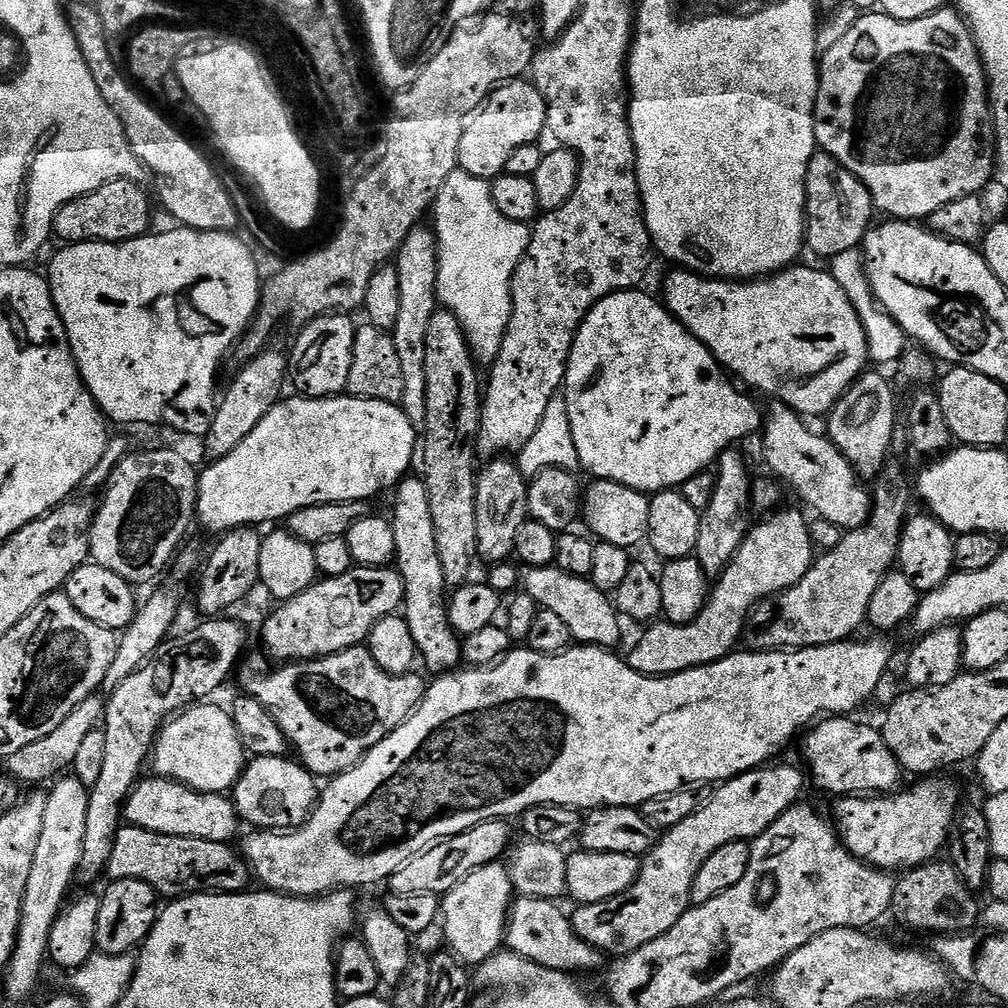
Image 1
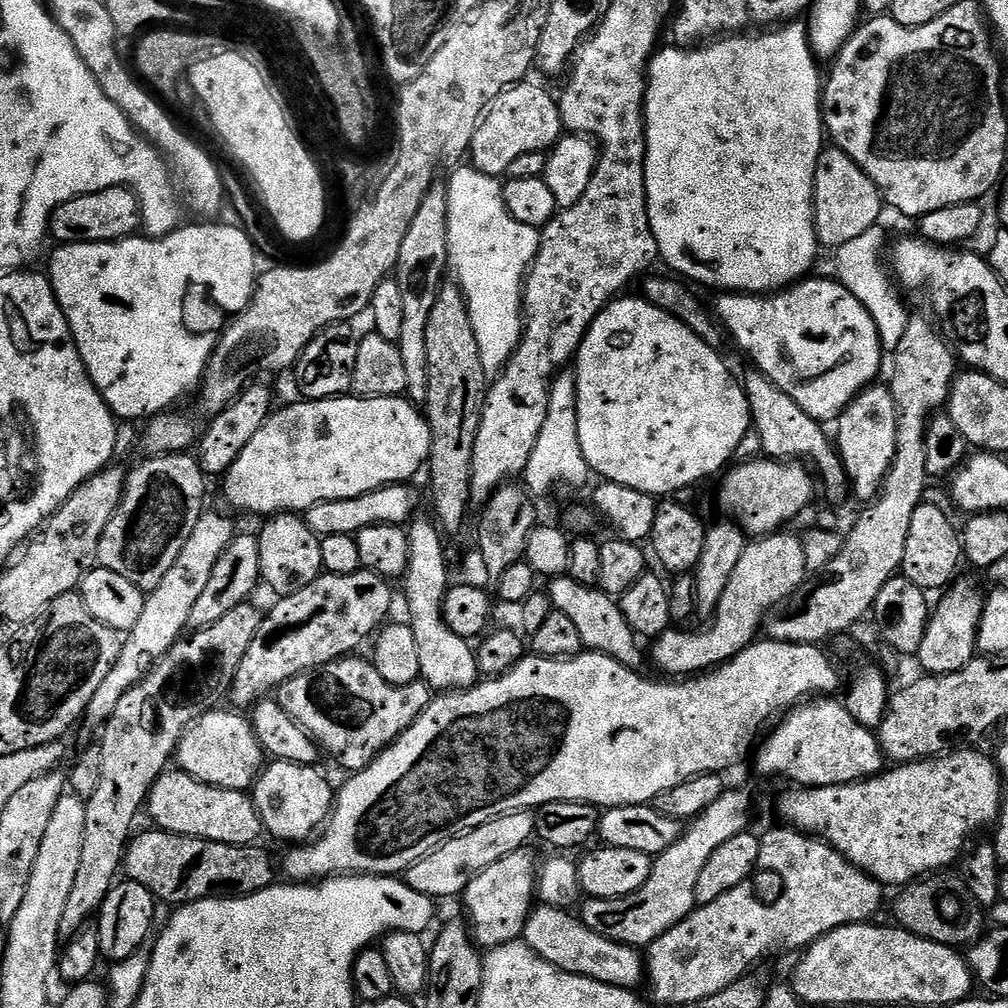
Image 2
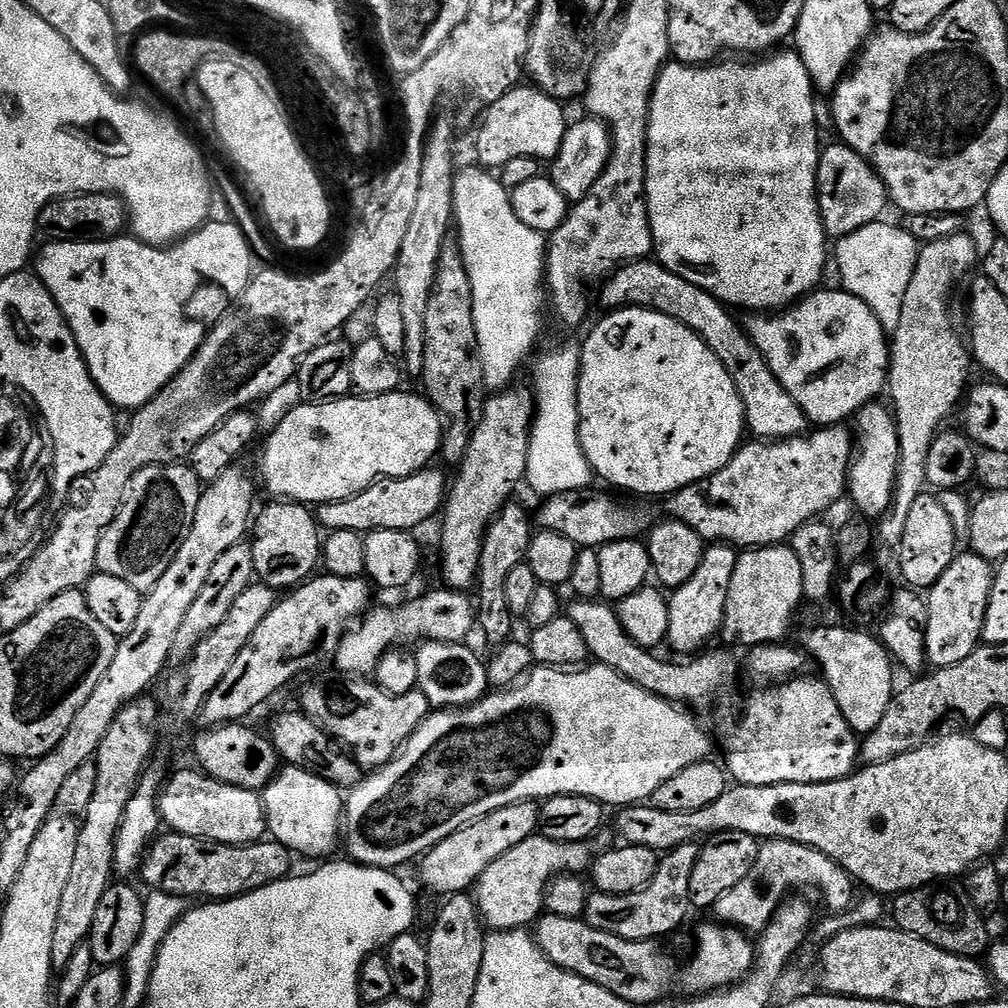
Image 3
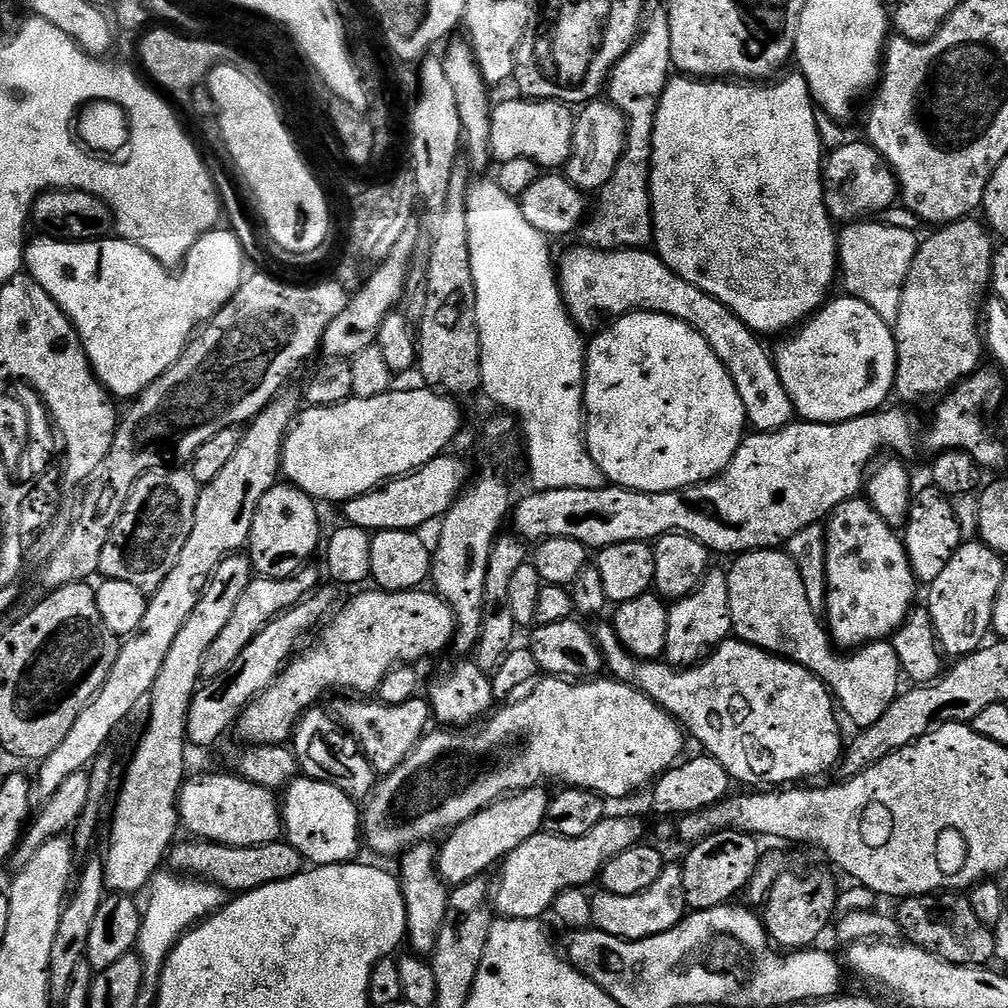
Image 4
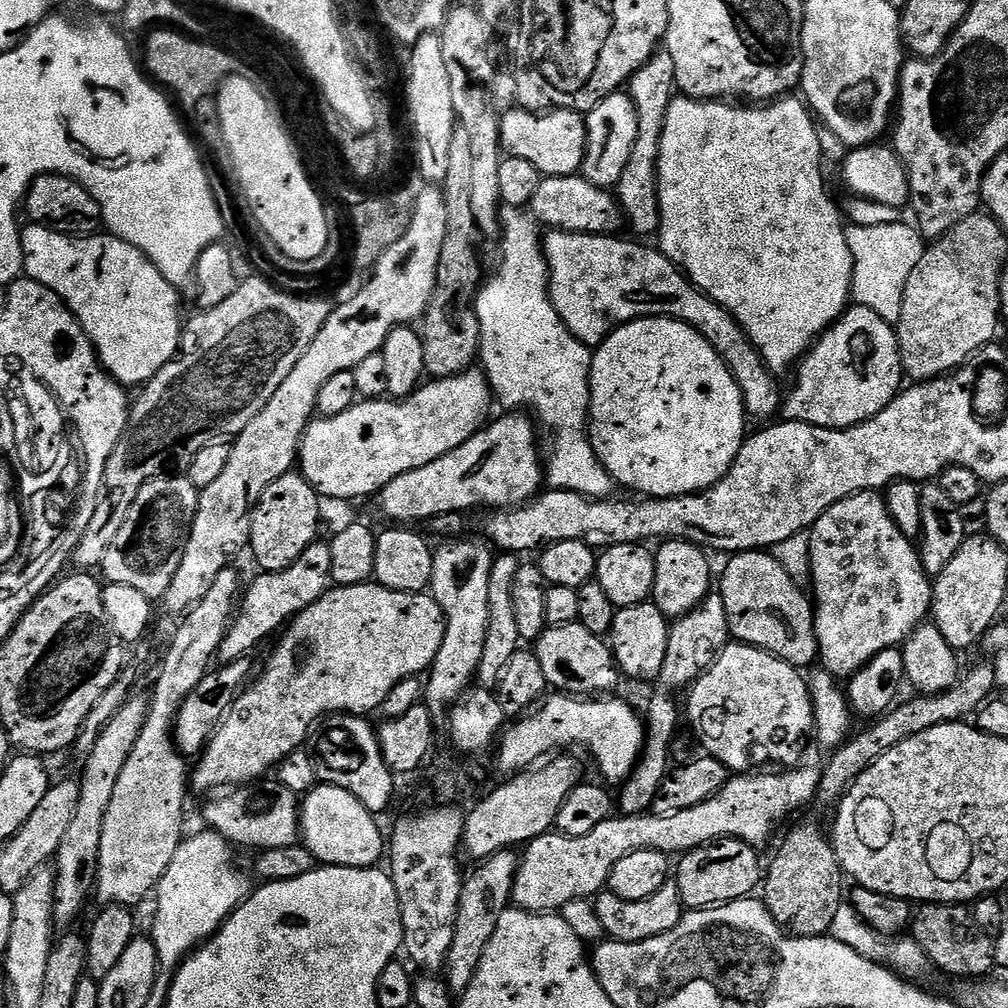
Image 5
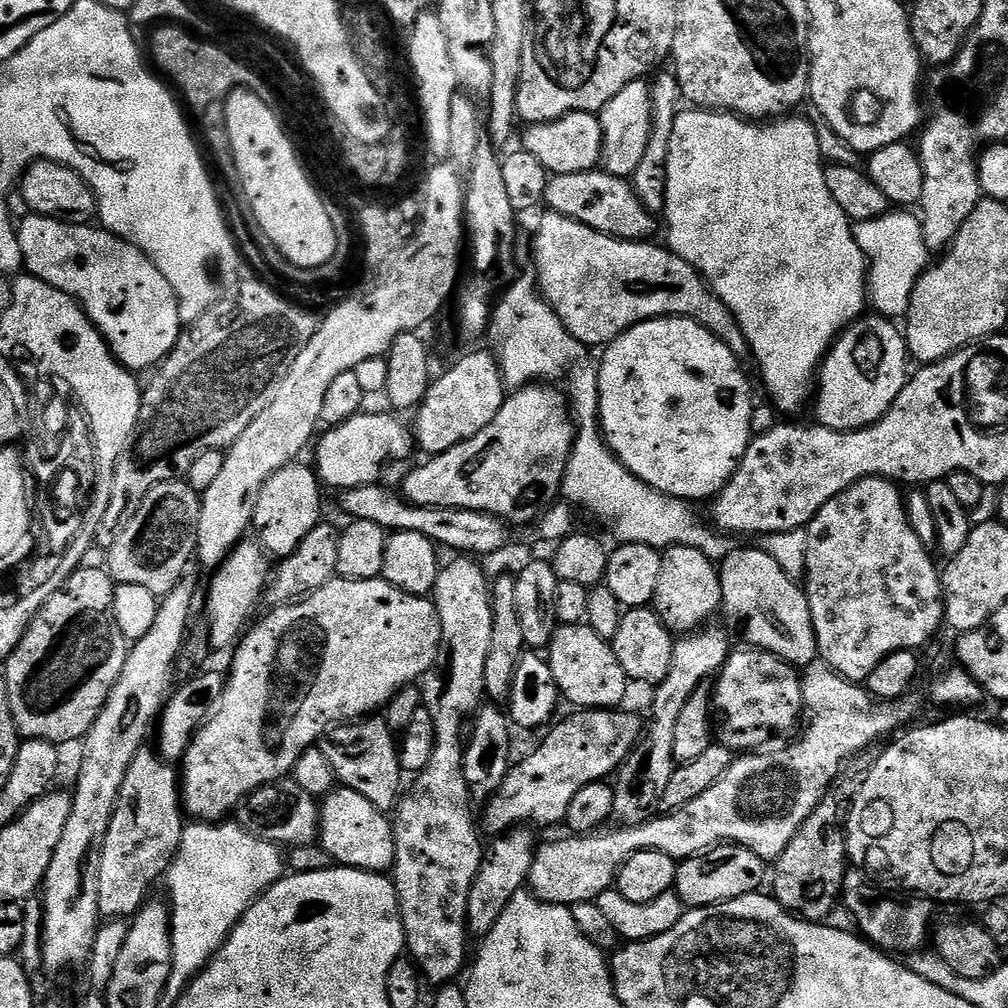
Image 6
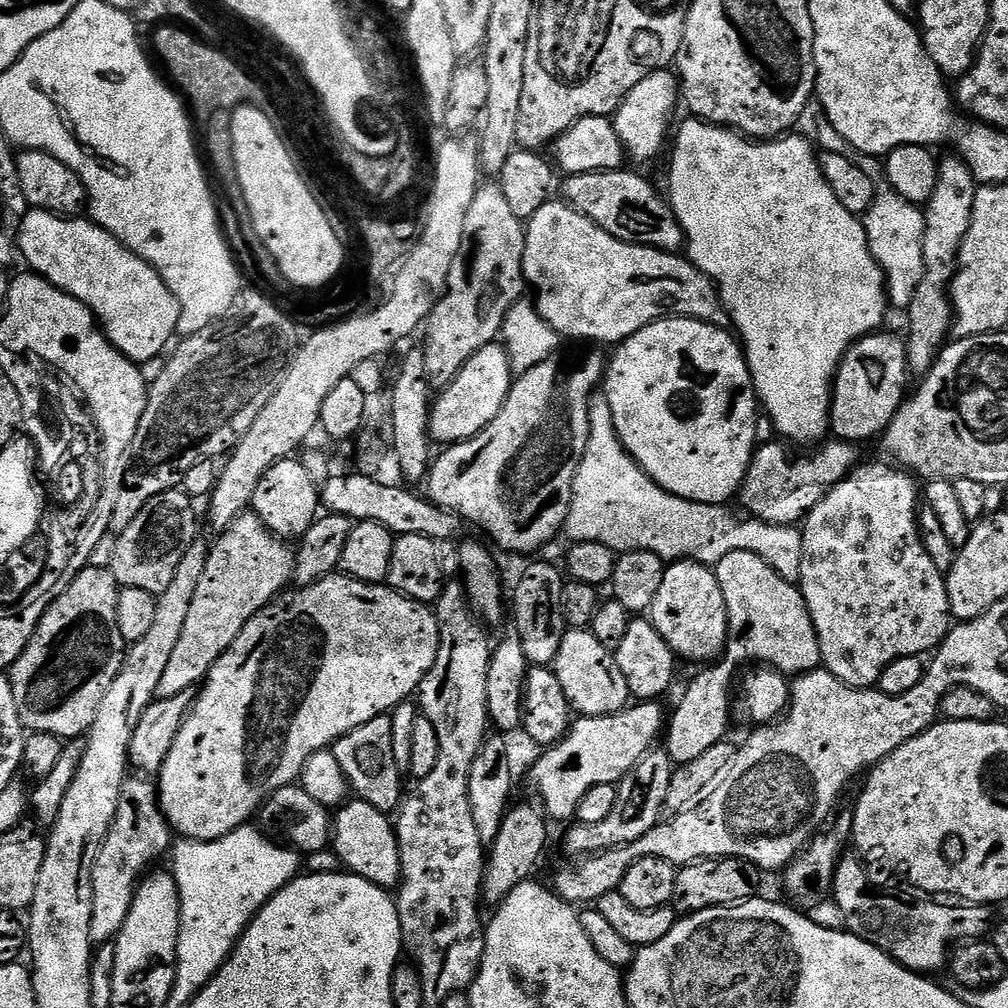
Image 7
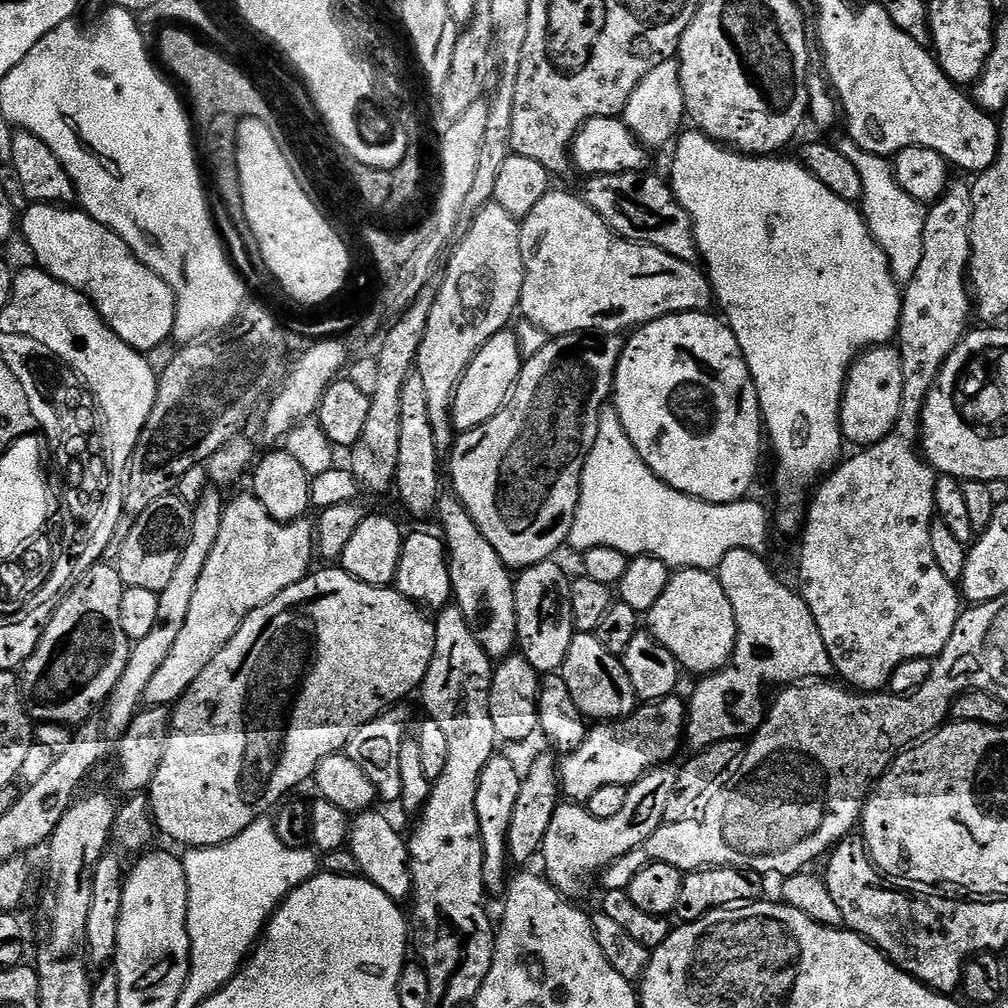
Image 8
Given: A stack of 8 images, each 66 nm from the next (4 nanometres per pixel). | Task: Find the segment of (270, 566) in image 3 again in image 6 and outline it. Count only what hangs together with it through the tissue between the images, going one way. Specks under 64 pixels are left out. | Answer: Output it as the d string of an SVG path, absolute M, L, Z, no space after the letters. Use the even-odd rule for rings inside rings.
M304 462L282 466L282 470L266 478L266 486L262 486L258 494L252 515L252 528L260 531L258 543L265 552L276 558L294 554L298 542L302 542L302 538L306 538L306 534L310 534L310 530L321 523L320 488L320 477L309 465L307 468Z

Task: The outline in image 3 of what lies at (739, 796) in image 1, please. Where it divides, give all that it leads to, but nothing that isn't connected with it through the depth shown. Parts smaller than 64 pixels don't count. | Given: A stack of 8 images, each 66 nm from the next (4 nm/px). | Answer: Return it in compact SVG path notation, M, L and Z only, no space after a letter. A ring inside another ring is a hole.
M683 844L661 859L654 878L642 890L625 896L611 896L593 891L586 902L583 919L594 930L614 934L623 940L659 941L668 936L690 913L690 874L694 874L694 862L698 862L700 848L696 844Z

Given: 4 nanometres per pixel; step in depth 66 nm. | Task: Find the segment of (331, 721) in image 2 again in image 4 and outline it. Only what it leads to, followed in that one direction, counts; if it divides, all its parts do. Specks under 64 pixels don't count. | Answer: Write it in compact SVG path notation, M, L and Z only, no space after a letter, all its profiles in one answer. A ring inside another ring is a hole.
M348 698L340 700L330 709L331 715L338 721L340 727L358 741L364 756L372 763L372 768L381 776L390 775L412 751L420 745L430 725L434 713L427 699L417 698L401 704L382 704L376 698Z

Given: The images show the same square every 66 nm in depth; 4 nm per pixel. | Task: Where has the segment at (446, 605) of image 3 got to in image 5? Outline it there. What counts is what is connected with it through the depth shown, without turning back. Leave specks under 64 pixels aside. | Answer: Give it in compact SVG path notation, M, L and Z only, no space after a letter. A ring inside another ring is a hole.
M375 582L329 587L325 596L318 598L314 606L292 617L279 633L275 641L277 644L273 646L260 677L258 672L236 697L195 761L196 768L194 764L190 772L191 787L203 794L212 794L229 786L259 781L290 753L305 747L304 739L308 731L310 736L321 718L333 714L369 714L375 708L376 711L383 709L386 694L390 694L398 682L410 676L420 676L431 669L438 650L442 650L445 634L444 615L430 594L384 589Z

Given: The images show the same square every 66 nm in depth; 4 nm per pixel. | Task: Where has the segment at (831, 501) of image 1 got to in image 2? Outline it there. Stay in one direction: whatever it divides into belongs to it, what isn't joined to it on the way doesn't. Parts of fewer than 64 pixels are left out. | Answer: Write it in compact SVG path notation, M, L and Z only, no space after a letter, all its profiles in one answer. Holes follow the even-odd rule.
M759 370L751 371L752 372L746 373L745 376L742 376L742 387L746 398L750 402L752 428L754 429L755 435L756 432L760 435L760 448L764 451L761 453L763 453L765 457L773 460L781 462L803 462L805 465L811 466L814 469L815 475L818 477L819 483L822 485L823 495L825 492L832 500L849 499L850 489L844 463L840 460L840 454L836 451L829 433L827 436L827 434L820 429L823 428L821 421L812 420L810 414L806 414L802 410L802 406L798 406L798 402L794 402L794 398L782 394L782 390L778 390L778 386L774 386L774 382L770 382L770 378L766 378L763 372Z

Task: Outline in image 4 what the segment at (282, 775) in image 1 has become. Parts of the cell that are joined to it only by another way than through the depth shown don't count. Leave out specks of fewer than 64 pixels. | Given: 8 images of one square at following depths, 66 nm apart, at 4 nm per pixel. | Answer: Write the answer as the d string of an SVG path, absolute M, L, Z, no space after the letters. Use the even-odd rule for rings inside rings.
M297 778L282 792L284 836L309 865L351 864L362 849L362 812L357 801L338 786L321 780Z

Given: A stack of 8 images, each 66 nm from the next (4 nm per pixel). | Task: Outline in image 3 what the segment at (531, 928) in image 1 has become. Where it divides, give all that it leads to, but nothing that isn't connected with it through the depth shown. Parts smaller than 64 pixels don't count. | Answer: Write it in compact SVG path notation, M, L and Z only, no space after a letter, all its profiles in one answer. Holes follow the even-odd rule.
M541 915L534 925L536 945L560 968L578 974L606 990L618 994L634 1006L656 1004L671 988L680 987L684 994L703 994L731 988L752 971L754 944L741 929L723 922L704 924L696 932L696 953L679 972L672 960L664 956L659 943L650 940L623 940L614 934L594 930L583 919L571 920Z

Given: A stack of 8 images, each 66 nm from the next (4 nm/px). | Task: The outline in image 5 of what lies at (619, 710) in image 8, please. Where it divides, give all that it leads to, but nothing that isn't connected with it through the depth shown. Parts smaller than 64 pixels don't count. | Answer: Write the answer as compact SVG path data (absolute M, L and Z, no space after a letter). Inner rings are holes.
M579 622L545 628L534 642L534 651L549 685L564 694L592 698L597 694L611 693L608 691L622 680L609 641L598 634L590 634L590 630L586 630L586 626Z

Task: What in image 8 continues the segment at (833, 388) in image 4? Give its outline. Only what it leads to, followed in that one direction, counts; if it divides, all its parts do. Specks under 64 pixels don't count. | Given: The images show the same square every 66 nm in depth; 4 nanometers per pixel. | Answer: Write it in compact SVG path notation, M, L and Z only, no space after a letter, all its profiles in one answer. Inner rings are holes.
M881 346L861 352L848 369L840 403L840 432L849 445L869 448L892 433L902 410L902 358L899 347Z

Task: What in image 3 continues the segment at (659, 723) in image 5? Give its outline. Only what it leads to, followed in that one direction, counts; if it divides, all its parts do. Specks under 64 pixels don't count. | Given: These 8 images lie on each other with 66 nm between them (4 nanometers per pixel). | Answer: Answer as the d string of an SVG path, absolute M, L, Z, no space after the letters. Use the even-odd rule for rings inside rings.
M709 543L702 554L702 562L698 562L698 570L694 570L690 582L675 589L668 596L670 610L670 626L668 627L667 647L676 652L696 654L707 649L712 639L721 635L726 614L726 598L730 598L730 582L734 578L737 549L730 544Z

